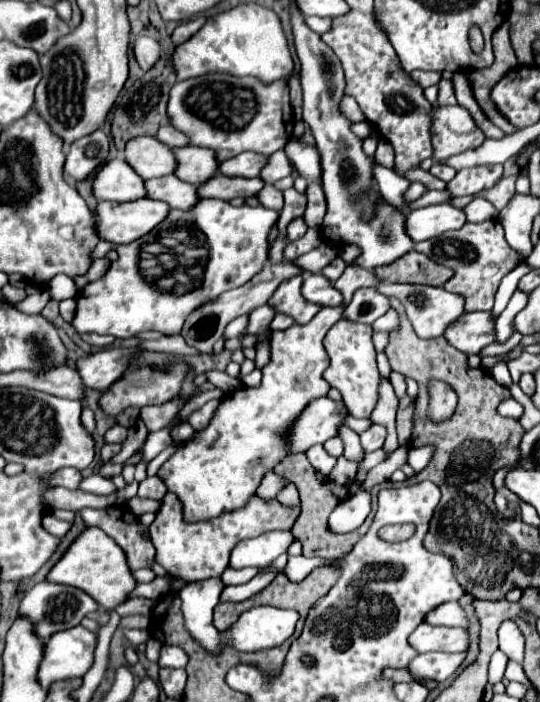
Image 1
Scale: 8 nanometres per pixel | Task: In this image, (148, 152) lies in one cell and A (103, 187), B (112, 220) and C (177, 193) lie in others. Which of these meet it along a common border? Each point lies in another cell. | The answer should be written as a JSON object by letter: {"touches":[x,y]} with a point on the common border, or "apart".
{"A":{"touches":[132,167]},"B":"apart","C":{"touches":[159,176]}}

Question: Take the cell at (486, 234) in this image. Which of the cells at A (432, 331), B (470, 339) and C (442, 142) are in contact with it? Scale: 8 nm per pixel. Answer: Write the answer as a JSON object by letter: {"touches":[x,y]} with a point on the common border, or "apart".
{"A":{"touches":[456,294]},"B":{"touches":[477,310]},"C":"apart"}

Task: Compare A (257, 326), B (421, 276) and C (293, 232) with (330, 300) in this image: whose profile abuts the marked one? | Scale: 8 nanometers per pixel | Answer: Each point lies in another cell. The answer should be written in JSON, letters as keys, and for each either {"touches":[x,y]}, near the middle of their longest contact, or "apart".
{"A":"apart","B":"apart","C":"apart"}

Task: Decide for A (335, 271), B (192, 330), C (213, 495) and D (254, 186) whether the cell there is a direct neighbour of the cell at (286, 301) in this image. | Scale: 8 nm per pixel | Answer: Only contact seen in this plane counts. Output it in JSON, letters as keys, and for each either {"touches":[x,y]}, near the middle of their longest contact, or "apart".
{"A":"apart","B":{"touches":[280,283]},"C":{"touches":[309,320]},"D":"apart"}

